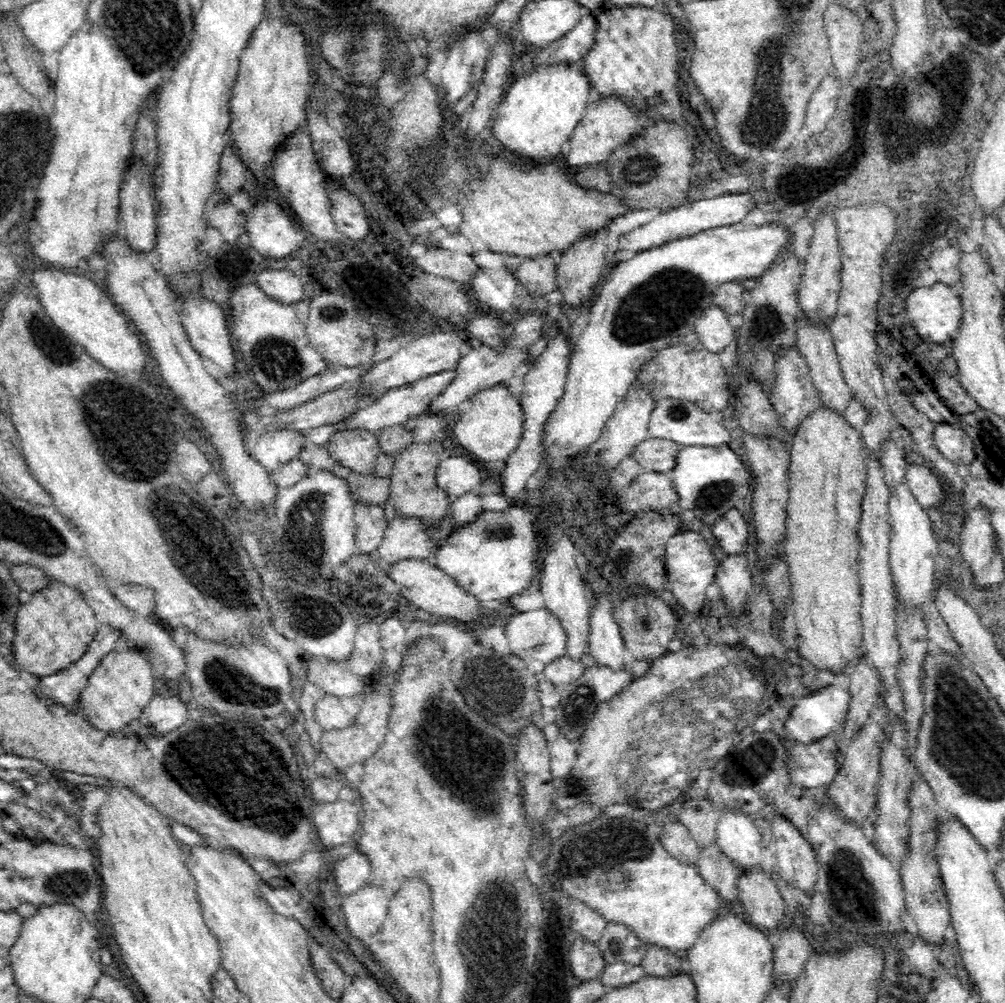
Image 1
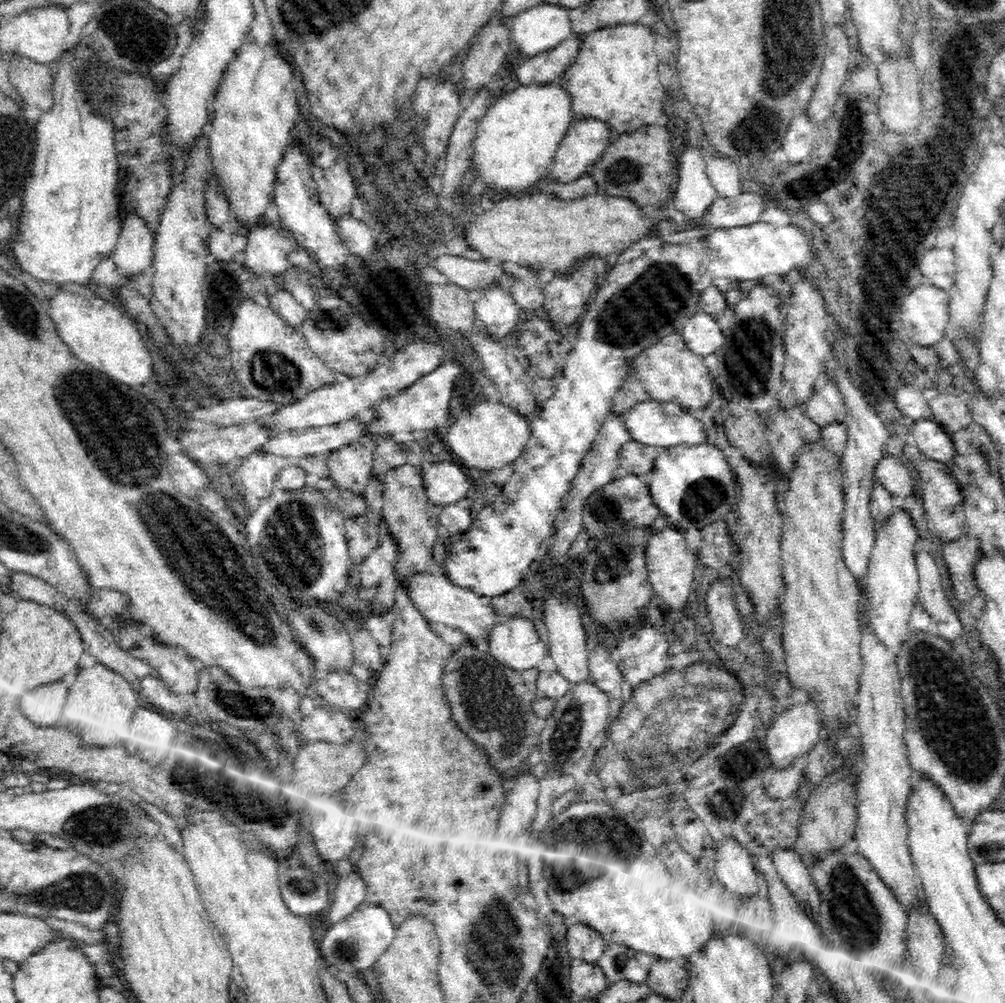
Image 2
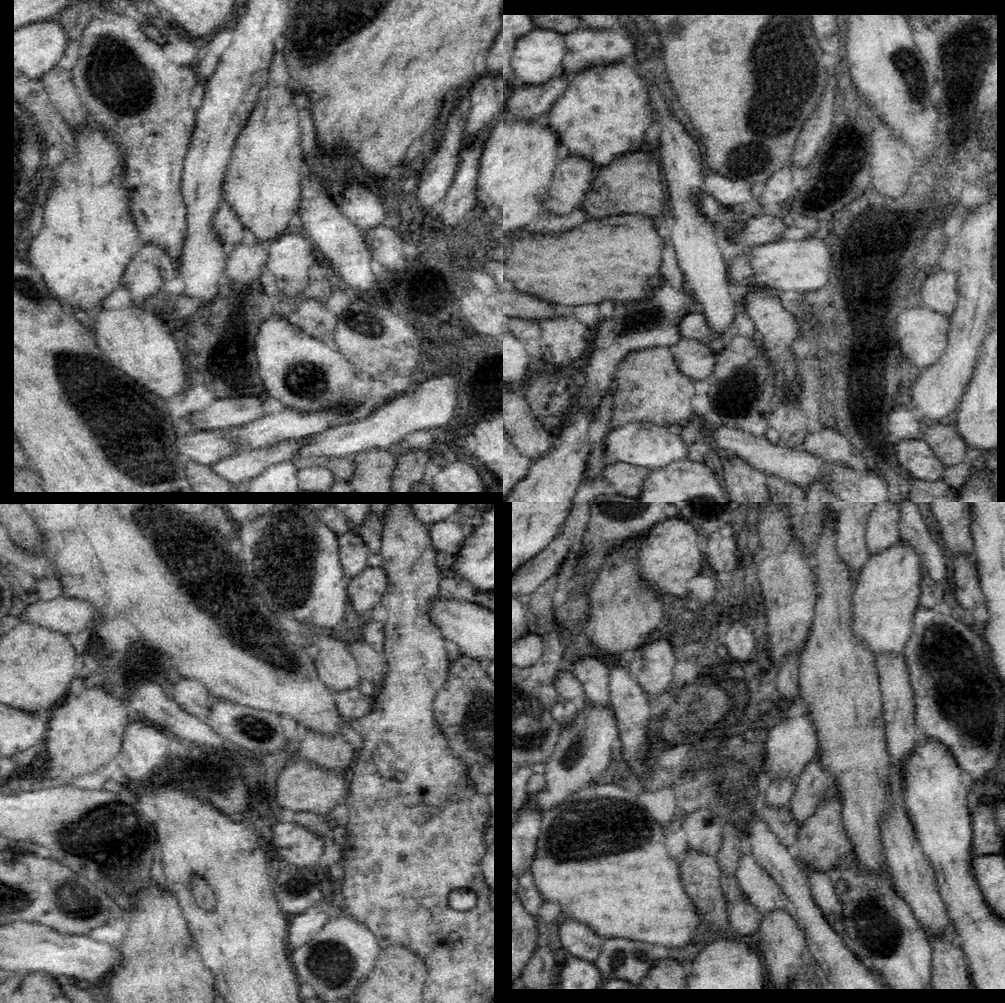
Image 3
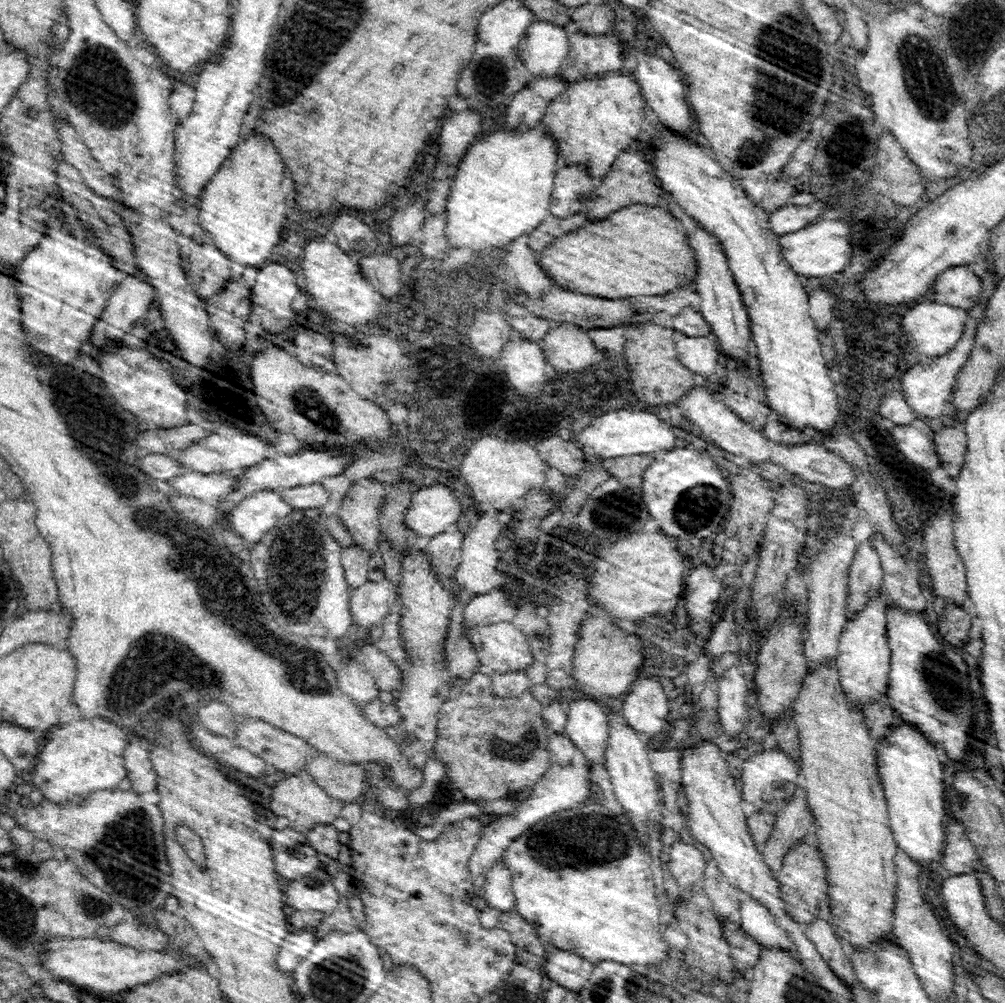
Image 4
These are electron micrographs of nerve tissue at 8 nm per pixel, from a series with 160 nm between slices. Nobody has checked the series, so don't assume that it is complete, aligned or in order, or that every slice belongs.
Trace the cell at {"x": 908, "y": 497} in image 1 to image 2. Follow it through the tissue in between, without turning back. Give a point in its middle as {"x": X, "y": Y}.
{"x": 893, "y": 582}

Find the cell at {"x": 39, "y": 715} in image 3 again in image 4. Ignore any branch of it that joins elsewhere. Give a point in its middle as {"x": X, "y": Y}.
{"x": 20, "y": 745}

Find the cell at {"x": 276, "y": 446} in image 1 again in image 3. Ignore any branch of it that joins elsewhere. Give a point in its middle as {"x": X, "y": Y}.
{"x": 279, "y": 482}

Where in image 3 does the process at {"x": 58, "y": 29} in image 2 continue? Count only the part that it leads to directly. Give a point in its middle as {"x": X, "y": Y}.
{"x": 36, "y": 47}

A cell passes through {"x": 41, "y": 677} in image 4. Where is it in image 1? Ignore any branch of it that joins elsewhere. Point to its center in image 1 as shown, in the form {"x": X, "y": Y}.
{"x": 55, "y": 627}

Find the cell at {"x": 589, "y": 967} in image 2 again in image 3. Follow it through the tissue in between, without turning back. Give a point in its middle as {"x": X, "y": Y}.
{"x": 580, "y": 978}

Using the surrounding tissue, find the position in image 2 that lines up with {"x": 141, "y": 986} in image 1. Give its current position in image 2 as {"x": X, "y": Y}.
{"x": 148, "y": 988}

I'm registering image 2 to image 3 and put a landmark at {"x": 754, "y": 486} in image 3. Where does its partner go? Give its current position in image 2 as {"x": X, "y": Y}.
{"x": 756, "y": 470}

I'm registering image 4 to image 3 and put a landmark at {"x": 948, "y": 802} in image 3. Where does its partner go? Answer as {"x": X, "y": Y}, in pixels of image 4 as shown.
{"x": 939, "y": 817}

